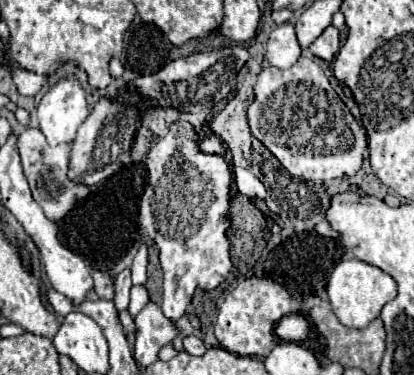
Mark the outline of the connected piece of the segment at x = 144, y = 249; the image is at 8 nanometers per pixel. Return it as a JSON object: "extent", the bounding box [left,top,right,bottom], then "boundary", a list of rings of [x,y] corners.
{"extent":[132,244,148,284],"boundary":[[[142,244],[132,262],[132,284],[146,284],[146,264],[148,264],[148,246]]]}

